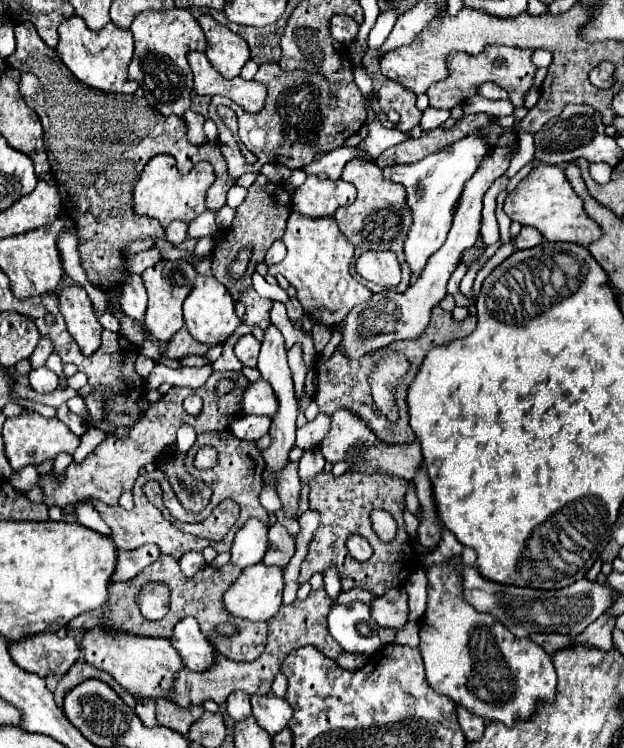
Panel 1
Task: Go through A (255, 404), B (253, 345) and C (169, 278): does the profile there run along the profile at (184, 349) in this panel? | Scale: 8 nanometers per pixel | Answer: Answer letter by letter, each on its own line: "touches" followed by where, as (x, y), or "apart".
A: apart
B: apart
C: touches (171, 336)

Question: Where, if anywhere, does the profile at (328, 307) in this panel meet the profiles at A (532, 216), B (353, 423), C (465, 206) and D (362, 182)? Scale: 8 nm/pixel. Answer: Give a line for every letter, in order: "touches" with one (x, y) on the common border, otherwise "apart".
A: apart
B: apart
C: touches (355, 306)
D: touches (345, 237)

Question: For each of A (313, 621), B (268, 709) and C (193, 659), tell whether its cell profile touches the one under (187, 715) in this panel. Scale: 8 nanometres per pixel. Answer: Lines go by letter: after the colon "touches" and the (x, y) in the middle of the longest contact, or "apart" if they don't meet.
A: touches (180, 705)
B: apart
C: apart

